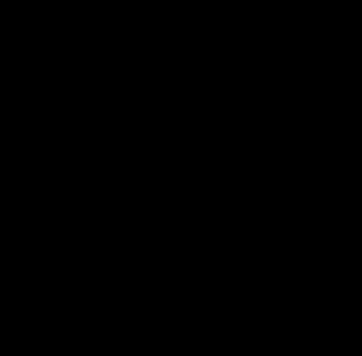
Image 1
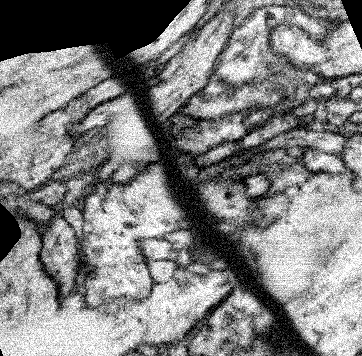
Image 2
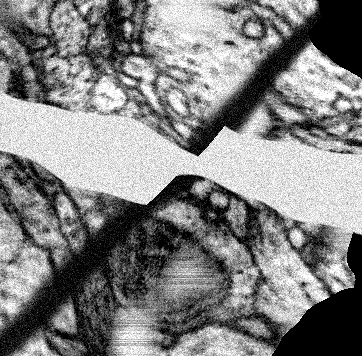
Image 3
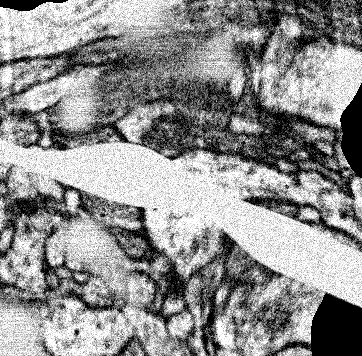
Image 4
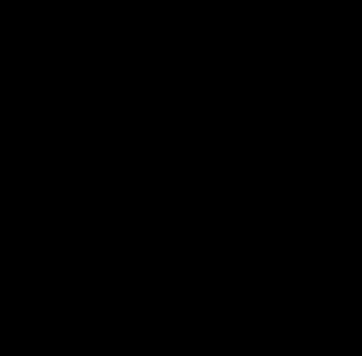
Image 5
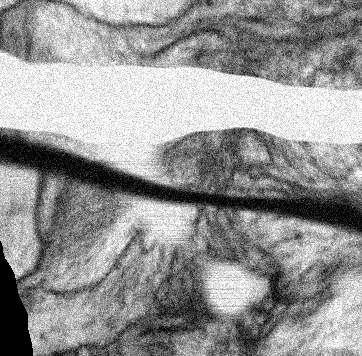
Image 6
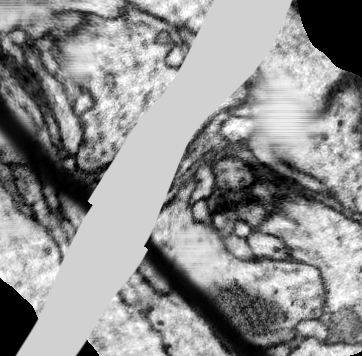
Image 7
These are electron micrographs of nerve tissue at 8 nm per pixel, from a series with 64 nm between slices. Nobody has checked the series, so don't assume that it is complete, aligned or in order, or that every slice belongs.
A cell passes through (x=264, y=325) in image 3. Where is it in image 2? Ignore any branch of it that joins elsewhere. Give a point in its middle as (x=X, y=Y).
(x=73, y=306)

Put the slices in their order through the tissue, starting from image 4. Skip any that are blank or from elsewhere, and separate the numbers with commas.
4, 2, 7, 6, 3

